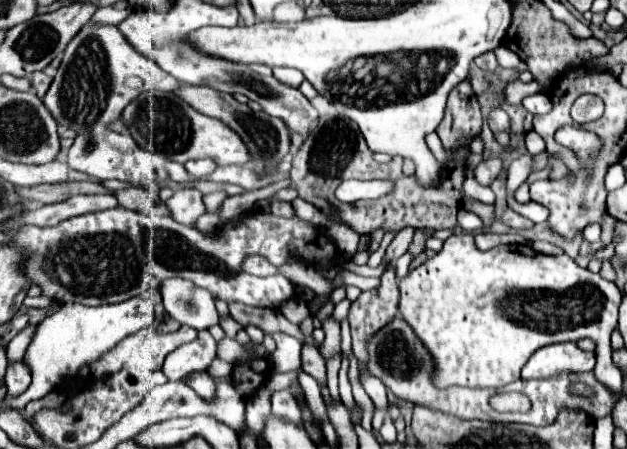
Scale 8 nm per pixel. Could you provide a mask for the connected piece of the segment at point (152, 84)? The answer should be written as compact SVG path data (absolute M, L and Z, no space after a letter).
M86 23L76 33L76 37L66 45L58 73L56 73L48 93L44 95L44 105L48 107L52 117L58 121L58 125L64 125L64 127L70 127L76 131L76 139L68 151L68 165L72 169L82 171L100 181L106 181L106 179L128 181L128 183L134 183L136 187L144 187L144 189L152 191L158 197L158 183L154 179L152 155L148 151L144 151L142 147L138 147L138 143L130 135L116 133L108 127L110 127L110 123L114 123L122 117L122 111L126 109L126 105L132 99L136 99L138 95L153 91L170 93L176 91L176 87L180 87L180 81L176 81L172 75L162 71L156 61L134 51L116 25Z

